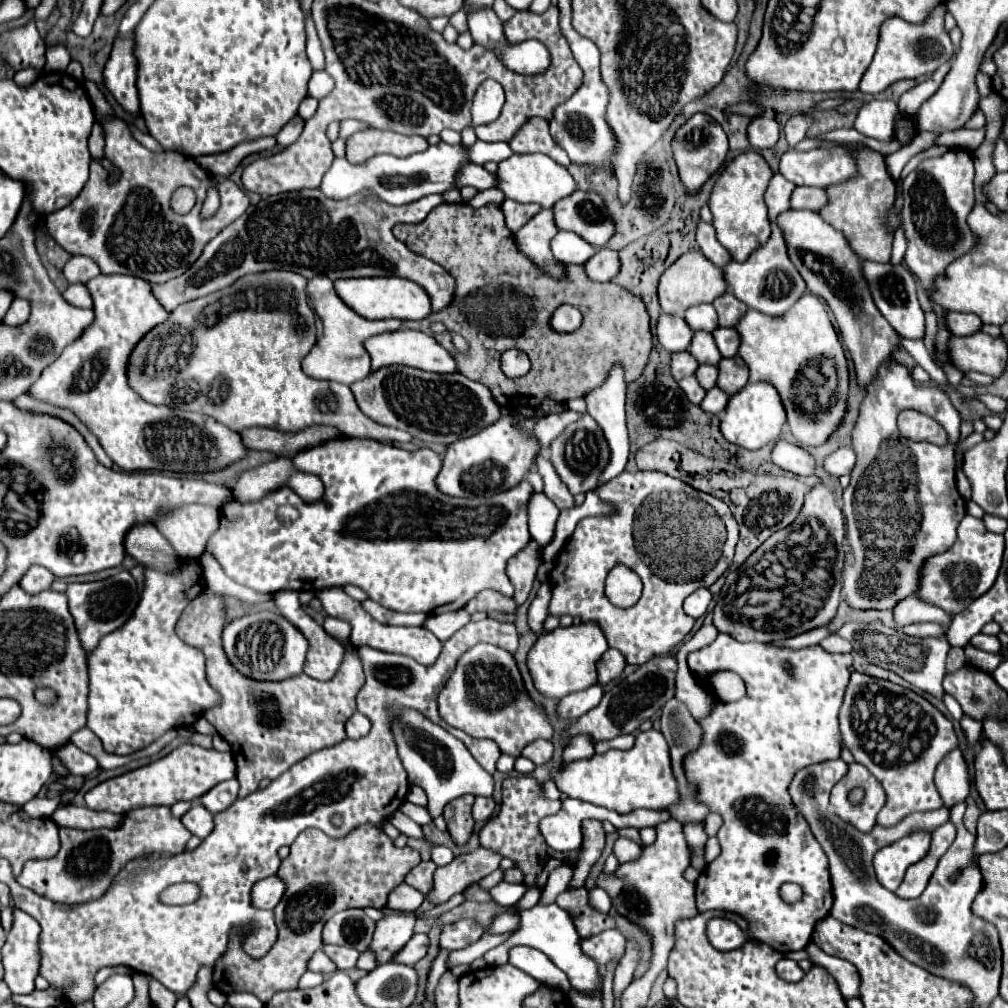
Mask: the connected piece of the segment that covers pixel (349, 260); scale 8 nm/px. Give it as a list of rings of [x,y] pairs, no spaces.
[[[318,188],[266,196],[208,242],[202,256],[186,274],[164,284],[150,284],[152,294],[172,312],[178,304],[222,290],[246,274],[268,270],[292,270],[308,280],[314,276],[326,276],[330,280],[398,276],[422,286],[432,300],[432,310],[438,312],[452,300],[454,278],[440,264],[408,250],[392,234],[394,224],[422,222],[438,204],[442,204],[440,194],[432,194],[408,206],[390,206],[372,194],[360,194],[338,202],[328,200]]]

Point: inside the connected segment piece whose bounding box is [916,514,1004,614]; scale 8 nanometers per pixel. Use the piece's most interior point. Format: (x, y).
(952, 580)

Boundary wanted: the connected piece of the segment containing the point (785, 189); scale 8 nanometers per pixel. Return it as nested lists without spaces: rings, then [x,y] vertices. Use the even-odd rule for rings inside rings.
[[[778,172],[774,174],[774,178],[770,178],[768,182],[768,190],[764,192],[764,202],[768,206],[768,216],[770,222],[776,224],[776,216],[780,212],[790,210],[790,192],[794,190],[794,182],[788,182],[786,178],[782,178]]]

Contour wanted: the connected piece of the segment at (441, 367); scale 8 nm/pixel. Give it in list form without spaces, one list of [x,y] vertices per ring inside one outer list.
[[[396,330],[396,332],[388,332],[388,334],[376,334],[372,338],[368,338],[368,342],[364,342],[364,348],[368,350],[370,358],[372,358],[372,370],[376,372],[384,366],[392,366],[392,364],[402,364],[402,366],[412,366],[412,368],[420,368],[420,370],[428,370],[428,372],[454,372],[456,370],[456,362],[454,358],[428,334],[424,332],[416,332],[416,330]]]

